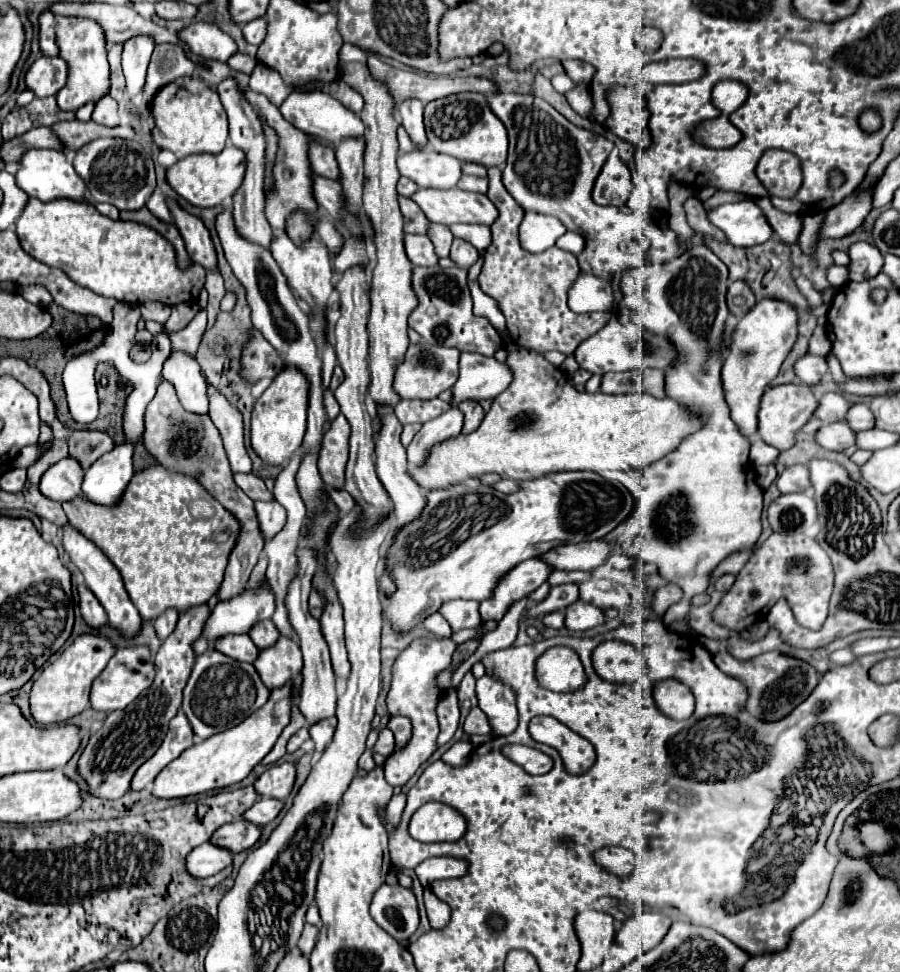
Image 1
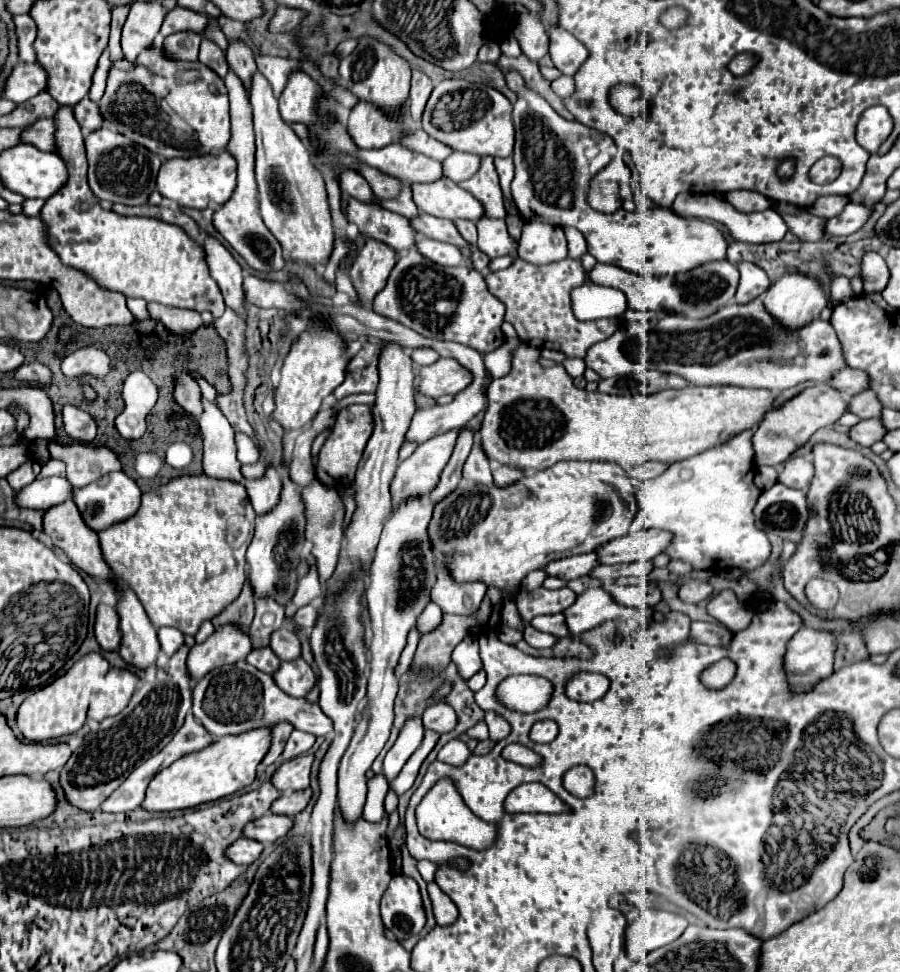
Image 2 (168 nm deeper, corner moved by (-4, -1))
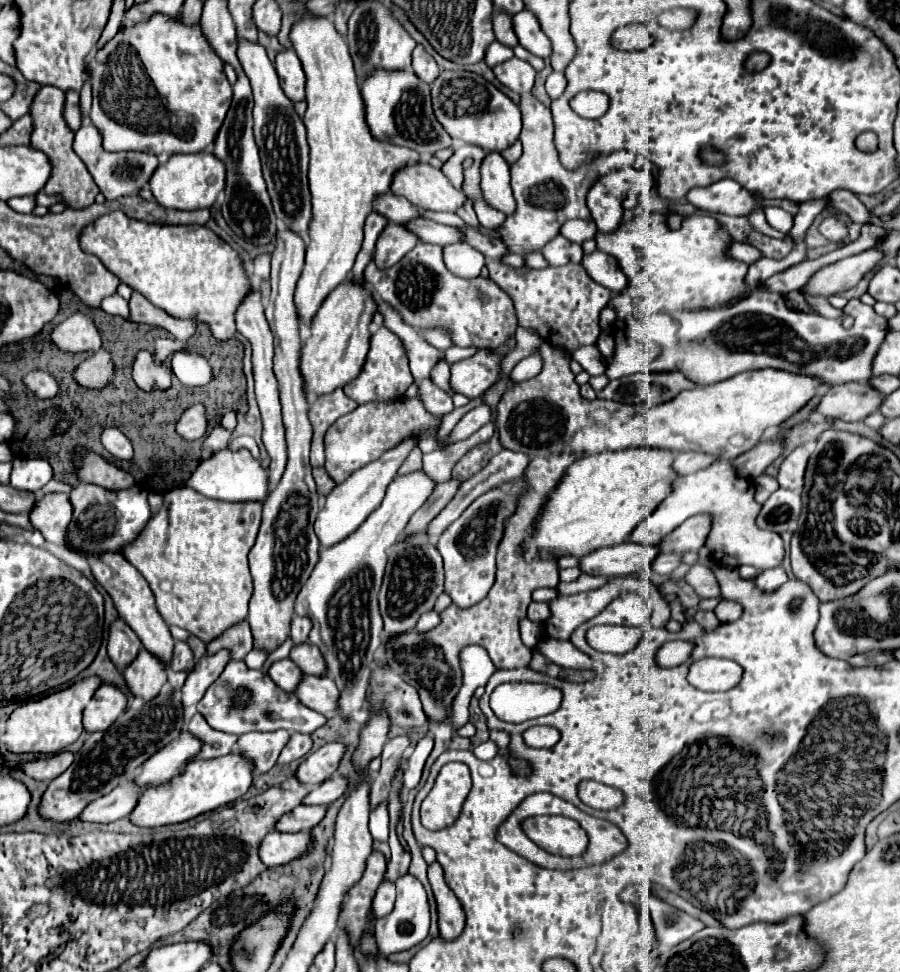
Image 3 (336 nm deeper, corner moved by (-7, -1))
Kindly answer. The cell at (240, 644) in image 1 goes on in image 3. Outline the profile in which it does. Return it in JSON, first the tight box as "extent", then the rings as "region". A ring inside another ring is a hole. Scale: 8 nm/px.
{"extent":[268,658,302,692],"region":[[[284,658],[280,662],[274,662],[268,674],[272,682],[280,686],[284,692],[296,692],[296,684],[300,684],[302,670],[290,658]]]}

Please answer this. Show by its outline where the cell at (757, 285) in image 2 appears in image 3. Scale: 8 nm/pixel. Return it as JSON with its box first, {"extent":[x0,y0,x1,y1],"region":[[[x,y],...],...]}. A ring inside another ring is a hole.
{"extent":[726,240,760,264],"region":[[[732,240],[730,248],[726,248],[726,256],[732,256],[734,260],[740,260],[740,262],[746,262],[746,264],[752,264],[760,258],[760,252],[752,244]]]}

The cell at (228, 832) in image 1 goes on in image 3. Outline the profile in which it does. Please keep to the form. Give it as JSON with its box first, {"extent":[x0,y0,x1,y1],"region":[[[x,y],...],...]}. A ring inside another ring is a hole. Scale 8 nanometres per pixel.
{"extent":[276,806,326,832],"region":[[[296,806],[292,812],[284,814],[276,830],[280,832],[300,832],[300,830],[312,830],[322,818],[326,816],[326,806]]]}

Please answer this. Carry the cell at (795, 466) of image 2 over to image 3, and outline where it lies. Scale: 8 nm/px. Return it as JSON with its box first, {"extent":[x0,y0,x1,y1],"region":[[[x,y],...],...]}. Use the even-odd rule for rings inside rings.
{"extent":[778,446,808,490],"region":[[[798,446],[792,454],[788,454],[784,458],[784,462],[780,464],[778,470],[778,484],[780,488],[788,488],[788,490],[802,490],[804,486],[804,472],[806,472],[806,464],[808,464],[808,450],[804,446]]]}

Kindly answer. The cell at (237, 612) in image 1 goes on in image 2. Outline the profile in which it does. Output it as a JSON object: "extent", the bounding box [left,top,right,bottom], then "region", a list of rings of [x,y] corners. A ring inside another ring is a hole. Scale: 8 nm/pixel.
{"extent":[187,624,251,682],"region":[[[227,624],[225,628],[215,628],[215,632],[203,644],[195,644],[189,650],[187,668],[191,680],[197,682],[213,668],[243,660],[249,652],[251,652],[249,632],[237,632],[233,624]]]}

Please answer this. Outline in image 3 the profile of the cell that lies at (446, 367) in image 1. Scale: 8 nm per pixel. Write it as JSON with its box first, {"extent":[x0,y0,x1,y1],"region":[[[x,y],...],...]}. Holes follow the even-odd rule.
{"extent":[450,348,502,398],"region":[[[490,348],[478,350],[474,356],[452,364],[450,384],[458,394],[468,398],[482,396],[488,388],[492,388],[502,376],[502,354],[496,354]]]}

